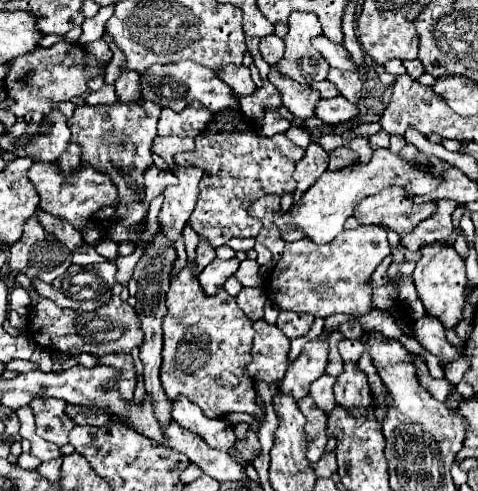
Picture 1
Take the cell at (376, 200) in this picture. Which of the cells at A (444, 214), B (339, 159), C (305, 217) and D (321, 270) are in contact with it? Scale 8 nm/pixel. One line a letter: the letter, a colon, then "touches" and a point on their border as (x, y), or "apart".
A: touches (422, 220)
B: apart
C: touches (380, 191)
D: touches (374, 225)

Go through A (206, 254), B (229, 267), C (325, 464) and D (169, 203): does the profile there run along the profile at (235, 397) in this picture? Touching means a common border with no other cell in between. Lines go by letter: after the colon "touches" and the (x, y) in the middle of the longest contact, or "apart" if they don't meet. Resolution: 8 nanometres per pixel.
A: touches (192, 270)
B: touches (204, 292)
C: apart
D: touches (179, 272)

